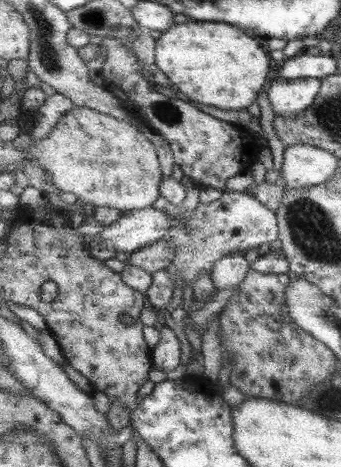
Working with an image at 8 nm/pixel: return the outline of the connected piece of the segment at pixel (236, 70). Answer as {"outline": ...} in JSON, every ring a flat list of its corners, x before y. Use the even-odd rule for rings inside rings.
{"outline":[[218,21,176,24,159,38,157,66,192,100,224,111,248,108,274,80,270,54,248,34]]}

